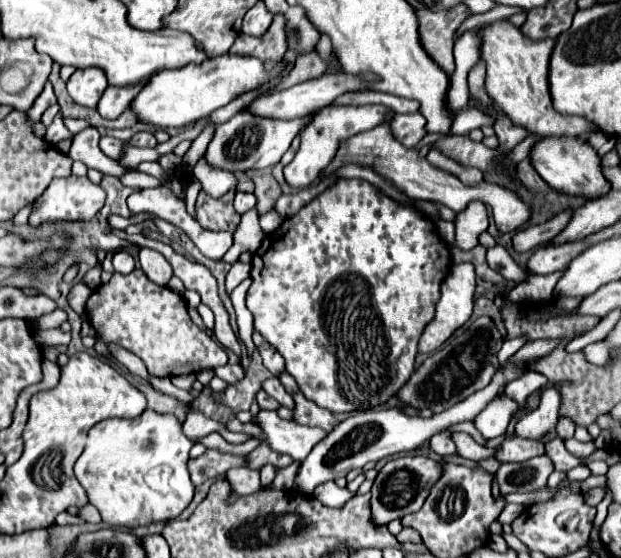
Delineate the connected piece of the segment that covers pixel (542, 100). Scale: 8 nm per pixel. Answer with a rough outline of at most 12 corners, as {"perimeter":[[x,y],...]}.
{"perimeter":[[501,19],[477,29],[485,89],[543,137],[597,131],[553,109],[553,39]]}

